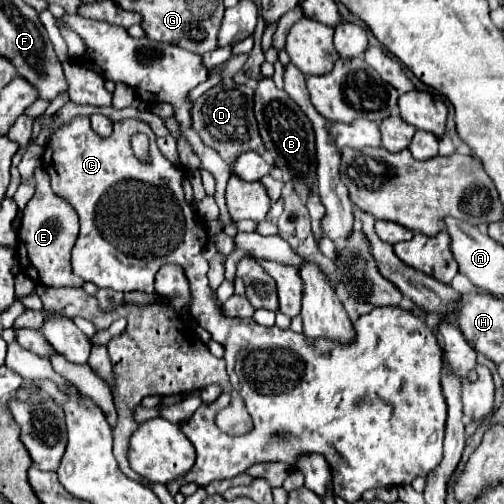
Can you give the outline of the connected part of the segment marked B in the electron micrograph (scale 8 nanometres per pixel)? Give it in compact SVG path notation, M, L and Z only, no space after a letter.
M261 78L255 90L255 118L259 124L259 134L267 152L271 152L275 166L281 168L283 178L293 178L295 192L299 196L309 194L315 186L317 176L317 158L315 158L315 132L307 116L291 102L291 96L285 90L279 90L271 78Z

